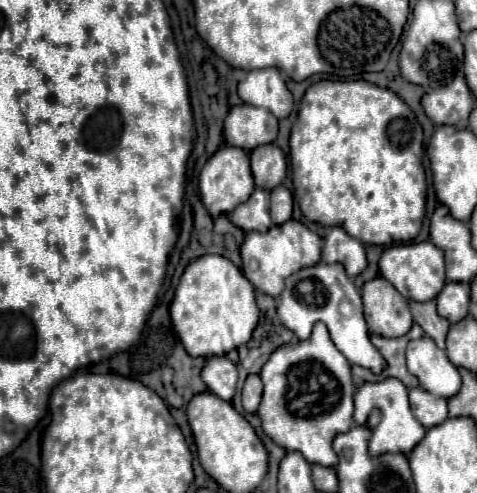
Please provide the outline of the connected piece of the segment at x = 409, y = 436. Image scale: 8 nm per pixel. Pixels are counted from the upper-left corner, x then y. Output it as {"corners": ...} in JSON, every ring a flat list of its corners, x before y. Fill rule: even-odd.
{"corners":[[387,378,381,382,365,382,357,392,355,392,355,412,353,412,353,422,357,426,365,426,371,410,381,412,381,422,373,428,371,438,369,438,369,456,377,458,381,454,405,454,409,456,411,450,423,440,425,428,417,422,409,408,407,400,407,388,397,382,397,378]]}

